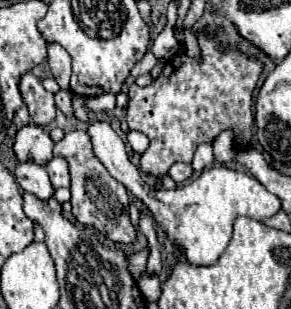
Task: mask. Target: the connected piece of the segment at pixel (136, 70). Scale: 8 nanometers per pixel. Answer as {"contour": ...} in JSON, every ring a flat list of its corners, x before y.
{"contour":[[148,51,135,66,133,66,133,70,131,70,131,76,143,76,143,74,149,74,151,72,151,68,155,66,159,62,159,58,153,54,153,52]]}

